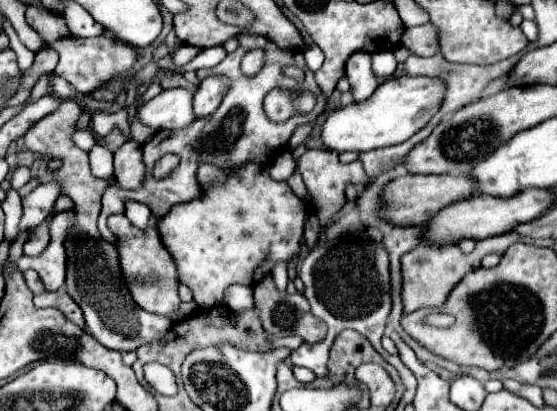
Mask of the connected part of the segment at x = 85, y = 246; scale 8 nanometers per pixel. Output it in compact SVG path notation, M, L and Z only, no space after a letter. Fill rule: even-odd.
M62 100L60 108L54 114L48 114L44 120L38 120L26 134L24 144L32 152L42 154L42 166L38 168L38 180L42 184L60 182L62 194L70 196L74 202L74 224L68 230L64 248L66 248L66 292L72 300L82 308L86 318L86 330L106 348L110 350L136 350L148 340L162 338L172 322L166 316L144 312L138 304L134 304L128 286L124 284L124 276L120 272L118 248L106 240L102 240L96 220L100 216L100 198L110 184L116 184L114 176L110 180L100 180L92 176L88 164L88 152L80 150L72 144L70 134L76 130L76 120L82 114L82 108L74 100ZM60 160L62 166L58 170L50 170L48 162Z

